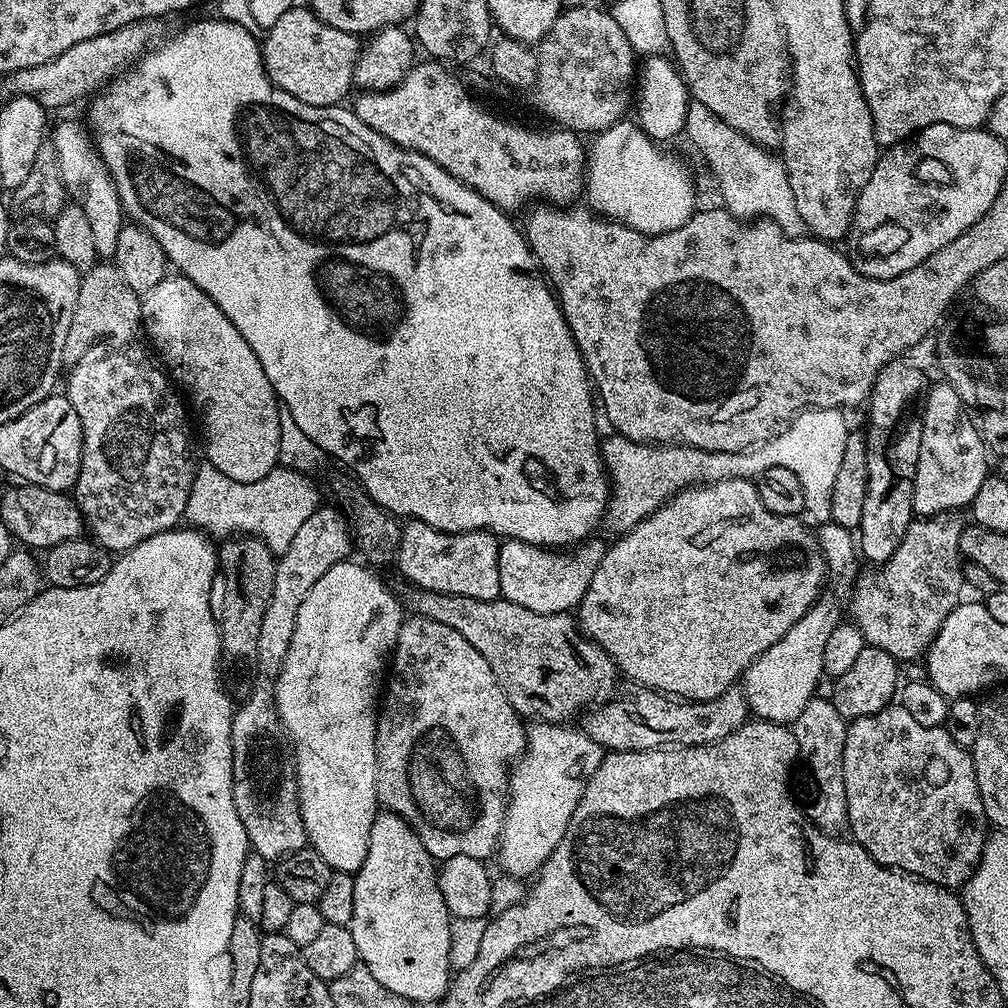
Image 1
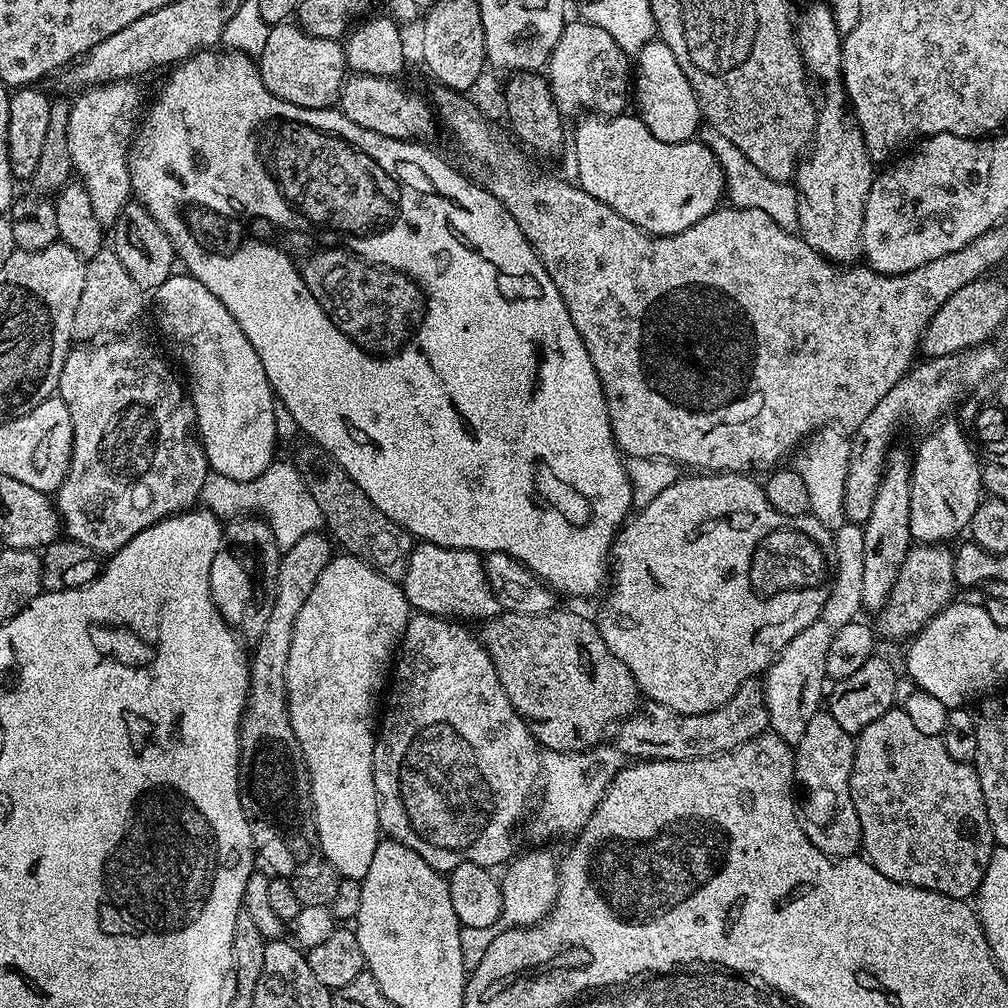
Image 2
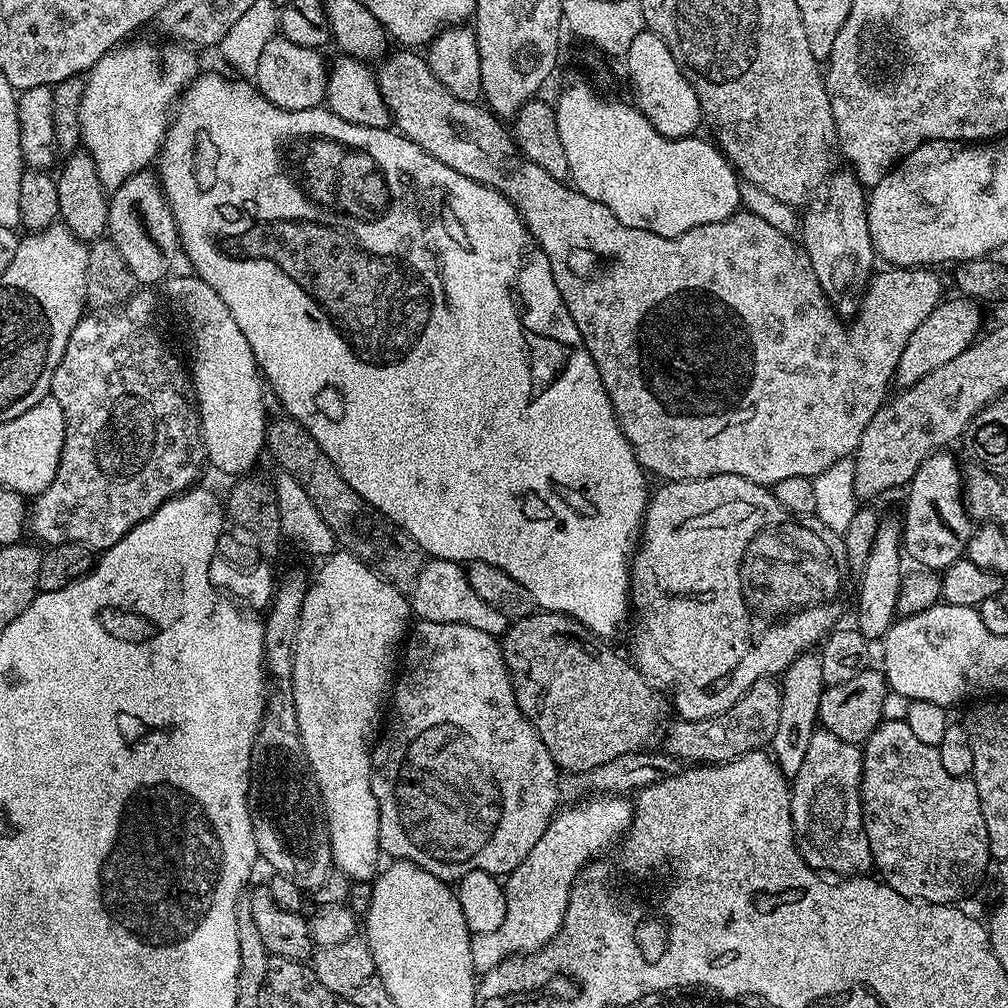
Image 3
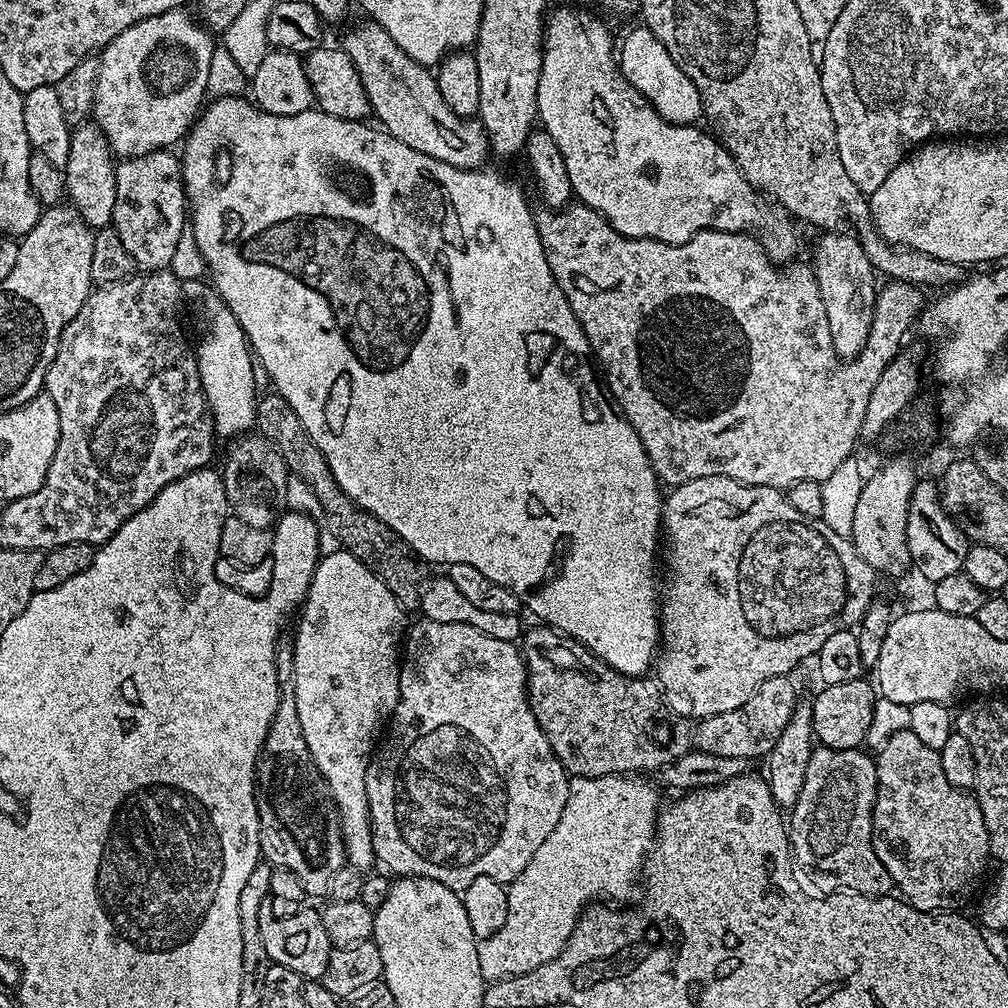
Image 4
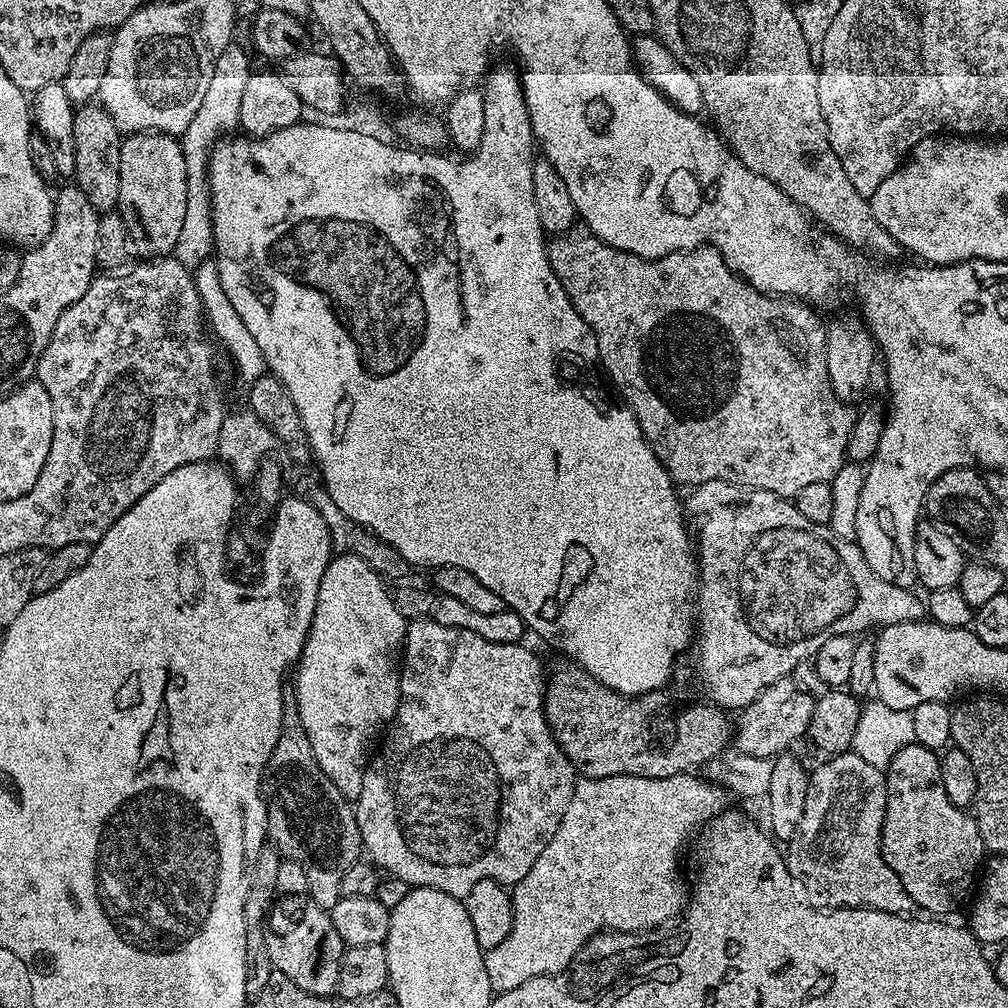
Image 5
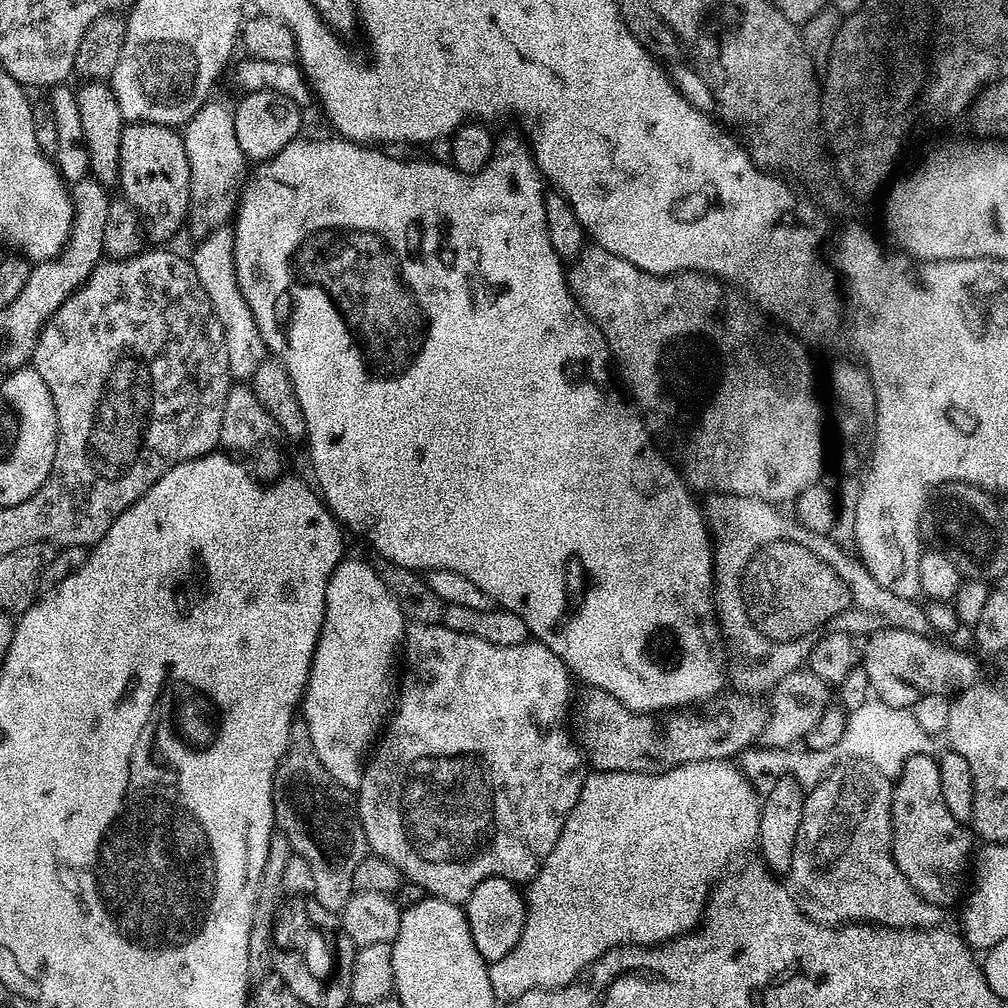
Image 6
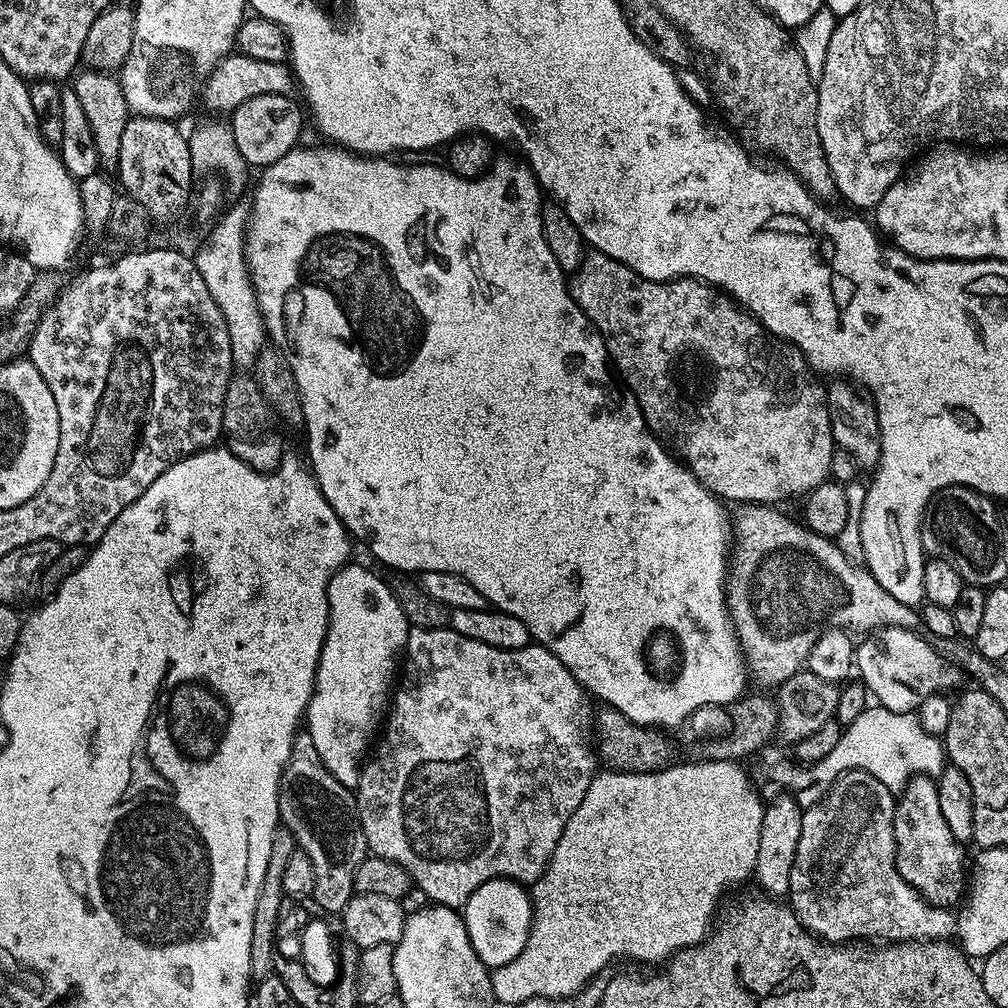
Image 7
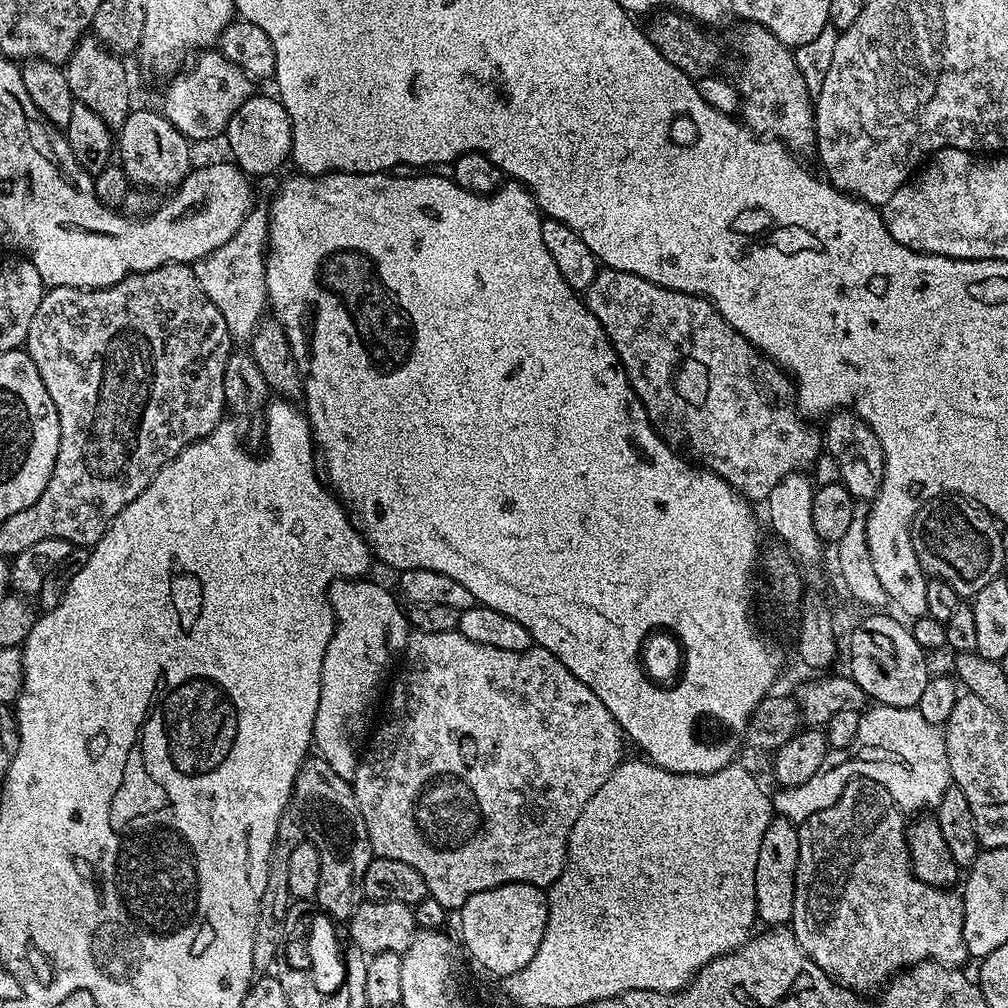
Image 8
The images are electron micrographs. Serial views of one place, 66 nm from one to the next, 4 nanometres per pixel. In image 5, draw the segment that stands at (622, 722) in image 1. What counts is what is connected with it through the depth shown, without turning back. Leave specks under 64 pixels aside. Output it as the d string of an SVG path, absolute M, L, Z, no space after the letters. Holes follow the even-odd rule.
M785 678L766 686L754 702L750 702L739 713L740 721L734 724L735 751L754 754L754 758L775 758L789 751L799 736L803 737L810 726L816 700L804 688L795 684L795 679Z

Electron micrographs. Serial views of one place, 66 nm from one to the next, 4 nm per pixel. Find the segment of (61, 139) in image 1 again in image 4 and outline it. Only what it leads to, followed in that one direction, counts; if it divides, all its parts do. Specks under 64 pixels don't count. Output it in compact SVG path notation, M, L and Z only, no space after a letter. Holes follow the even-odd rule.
M177 10L146 18L130 26L130 30L122 30L122 34L99 53L100 69L92 116L117 157L141 156L172 146L168 144L179 145L202 111L204 96L209 95L207 79L211 55L217 45L212 41L213 33L199 19L191 20L186 13Z

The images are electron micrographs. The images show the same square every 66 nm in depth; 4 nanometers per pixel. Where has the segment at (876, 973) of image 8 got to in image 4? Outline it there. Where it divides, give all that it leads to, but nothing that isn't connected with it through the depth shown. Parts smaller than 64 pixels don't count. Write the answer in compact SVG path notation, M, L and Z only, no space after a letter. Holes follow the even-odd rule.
M823 746L813 747L810 766L806 766L806 778L802 782L802 794L790 810L788 843L795 863L808 872L821 872L824 884L836 883L837 889L857 896L887 896L894 885L886 866L874 854L872 845L872 811L876 801L876 762L867 751L860 748L834 750Z

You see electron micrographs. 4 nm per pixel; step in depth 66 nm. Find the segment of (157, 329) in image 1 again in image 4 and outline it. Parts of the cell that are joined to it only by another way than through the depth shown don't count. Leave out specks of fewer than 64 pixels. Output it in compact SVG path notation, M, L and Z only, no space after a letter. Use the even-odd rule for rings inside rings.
M185 280L184 300L197 304L204 311L204 333L200 345L195 345L196 365L202 378L202 388L208 399L208 410L212 413L212 427L217 437L240 438L253 431L256 422L258 389L254 380L254 357L244 337L238 318L221 300L211 283L199 280Z

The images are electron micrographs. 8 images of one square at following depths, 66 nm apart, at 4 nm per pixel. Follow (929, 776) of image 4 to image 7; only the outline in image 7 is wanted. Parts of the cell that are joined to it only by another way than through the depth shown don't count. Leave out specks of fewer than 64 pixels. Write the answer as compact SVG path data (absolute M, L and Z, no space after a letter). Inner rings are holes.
M918 776L899 793L894 810L894 838L896 839L896 865L906 878L931 904L956 906L966 892L966 864L961 841L950 834L946 818L938 807L938 790L931 777Z

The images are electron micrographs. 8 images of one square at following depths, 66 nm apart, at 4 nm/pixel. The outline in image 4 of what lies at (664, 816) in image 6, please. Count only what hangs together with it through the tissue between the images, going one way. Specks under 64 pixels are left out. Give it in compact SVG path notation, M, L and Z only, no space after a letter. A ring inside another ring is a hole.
M628 774L598 778L573 776L569 779L566 810L562 810L558 826L554 826L546 842L538 846L534 858L526 862L526 870L522 870L522 874L518 874L518 878L507 885L506 926L502 926L502 930L494 934L490 941L493 952L492 968L490 964L486 972L489 981L535 972L538 960L531 956L531 952L540 943L539 959L555 961L568 945L570 934L581 923L582 913L589 905L593 902L620 902L616 900L628 900L635 894L636 879L641 879L646 857L654 844L656 818L662 804L661 793L651 783L639 784L636 780L639 779Z

